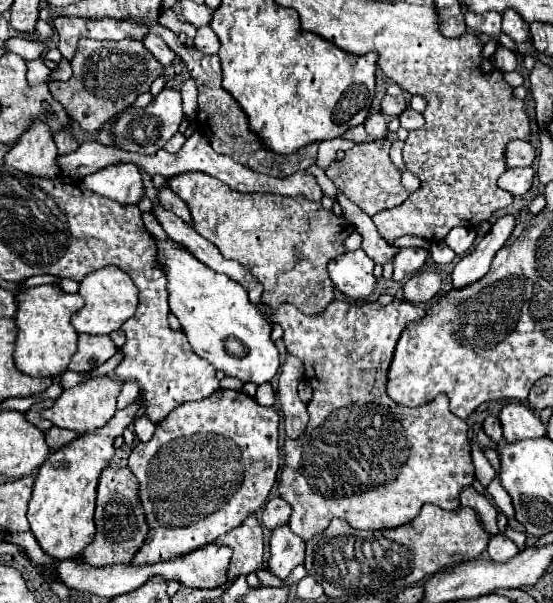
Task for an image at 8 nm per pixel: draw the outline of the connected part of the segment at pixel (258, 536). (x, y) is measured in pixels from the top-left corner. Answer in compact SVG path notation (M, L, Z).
M253 515L241 527L221 535L215 543L227 543L233 549L229 579L263 569L263 529Z

